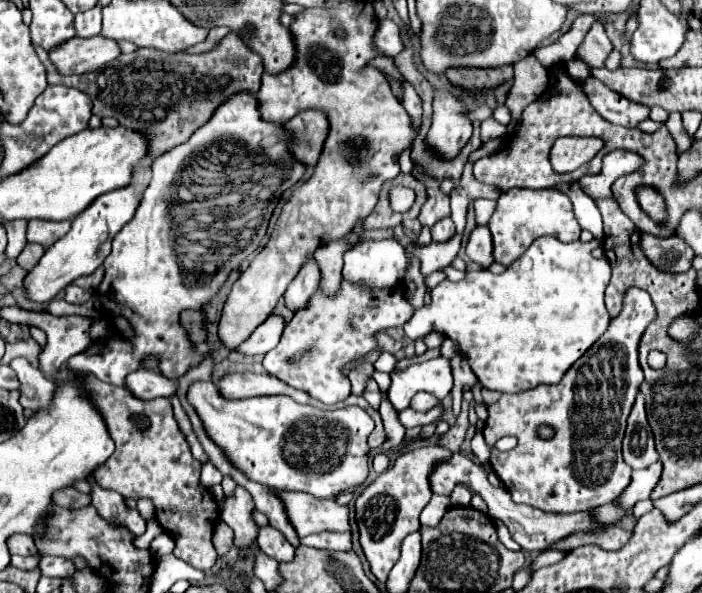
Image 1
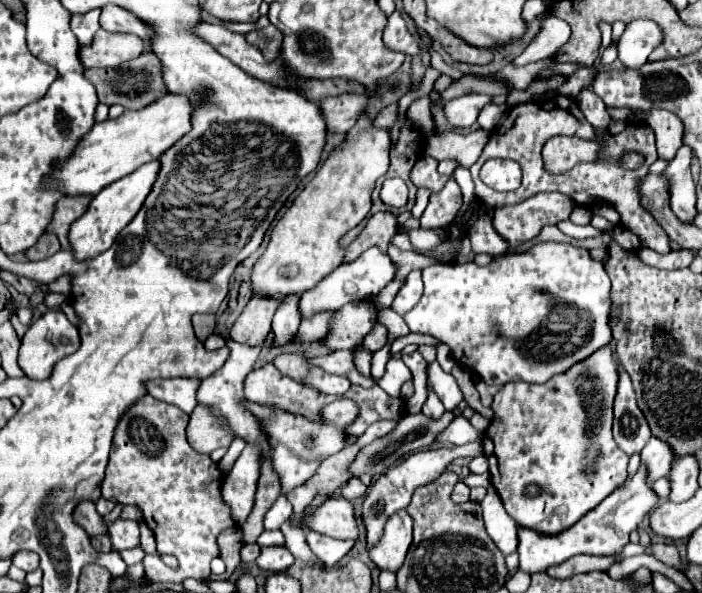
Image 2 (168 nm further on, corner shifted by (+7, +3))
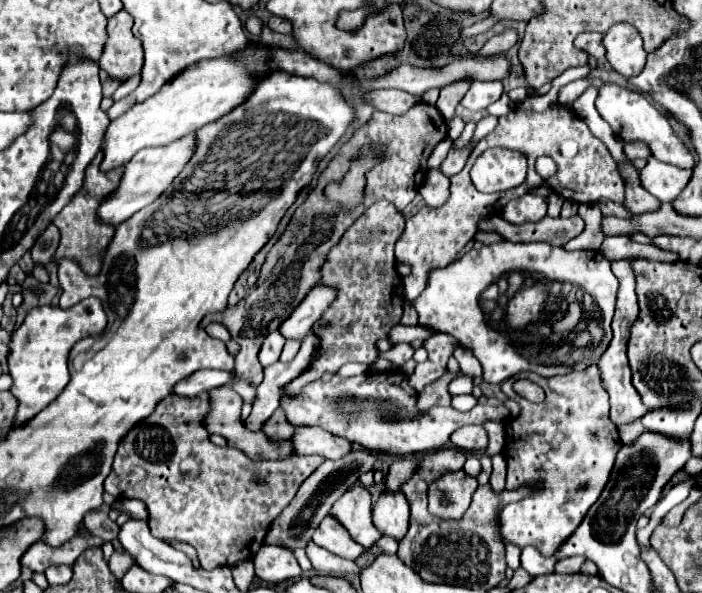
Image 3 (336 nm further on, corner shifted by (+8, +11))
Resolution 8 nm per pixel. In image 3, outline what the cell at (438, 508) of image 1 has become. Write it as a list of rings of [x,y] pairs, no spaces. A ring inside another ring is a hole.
[[[382,490],[378,502],[374,504],[374,520],[384,536],[394,536],[402,540],[410,520],[410,507],[404,492]]]

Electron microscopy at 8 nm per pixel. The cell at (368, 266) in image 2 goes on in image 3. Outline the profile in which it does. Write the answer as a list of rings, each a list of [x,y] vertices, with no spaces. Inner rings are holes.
[[[316,286],[296,308],[296,312],[292,312],[292,316],[288,320],[284,320],[284,324],[280,326],[280,334],[286,340],[302,340],[310,328],[314,326],[314,322],[324,314],[326,306],[334,300],[336,292],[332,292],[332,288],[324,288],[324,286]]]

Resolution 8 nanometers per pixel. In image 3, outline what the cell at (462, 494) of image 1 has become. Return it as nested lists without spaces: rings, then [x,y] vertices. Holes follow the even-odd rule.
[[[464,470],[444,472],[428,488],[428,502],[430,502],[428,510],[444,520],[460,520],[468,510],[476,488],[478,488],[476,476],[468,476]],[[442,498],[448,498],[450,504],[442,506]]]

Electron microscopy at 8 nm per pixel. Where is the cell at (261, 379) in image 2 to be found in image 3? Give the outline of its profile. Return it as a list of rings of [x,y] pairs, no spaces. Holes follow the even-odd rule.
[[[392,370],[380,374],[368,372],[350,378],[332,374],[326,382],[316,380],[308,384],[296,400],[284,394],[280,406],[294,426],[318,426],[360,444],[364,450],[392,458],[406,458],[410,454],[442,448],[450,440],[452,432],[468,424],[484,424],[488,420],[506,424],[510,420],[510,410],[504,404],[478,404],[470,412],[458,412],[450,406],[432,406],[422,414],[418,410],[418,392],[410,386],[408,374]]]

